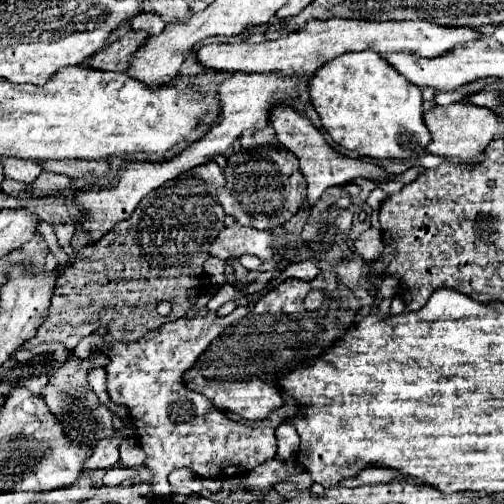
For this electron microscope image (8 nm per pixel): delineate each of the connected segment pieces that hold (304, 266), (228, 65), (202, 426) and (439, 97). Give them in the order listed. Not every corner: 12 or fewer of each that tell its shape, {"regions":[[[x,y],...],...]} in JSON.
{"regions":[[[319,257],[295,262],[267,283],[267,291],[288,277],[311,281]],[[309,21],[207,45],[207,69],[313,73],[349,51],[441,57],[483,37],[429,21]],[[203,309],[103,351],[153,491],[275,457],[271,427],[229,419],[183,375],[229,327]],[[439,91],[437,105],[465,101],[465,91]]]}

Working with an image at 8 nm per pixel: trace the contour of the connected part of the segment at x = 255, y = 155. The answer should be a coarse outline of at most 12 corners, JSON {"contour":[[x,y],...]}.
{"contour":[[283,147],[235,149],[219,203],[239,225],[281,227],[307,183]]}

